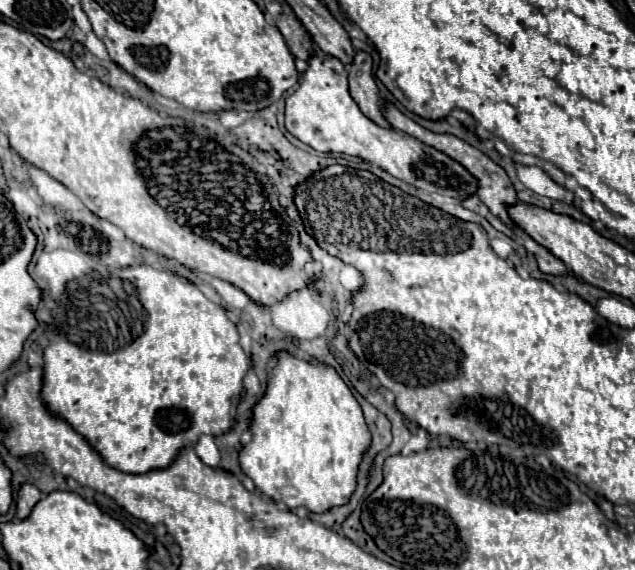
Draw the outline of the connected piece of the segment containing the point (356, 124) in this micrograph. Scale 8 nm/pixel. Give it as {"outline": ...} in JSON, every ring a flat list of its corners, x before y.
{"outline":[[317,52,309,56,307,70,301,74,297,90,285,98,285,128,317,152,357,156,365,162,381,166,391,176,405,180,425,192,451,198,465,198,477,192,477,180,459,162,405,132,383,128,369,120,359,110,357,102,353,102,349,96,347,70,333,56,321,58]]}

